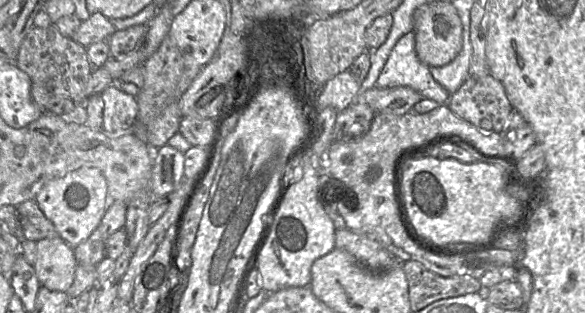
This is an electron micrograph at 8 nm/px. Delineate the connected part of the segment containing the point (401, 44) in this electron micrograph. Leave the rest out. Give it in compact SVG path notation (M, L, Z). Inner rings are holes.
M413 31L403 35L392 49L377 81L379 88L410 87L423 98L447 104L451 94L431 75L415 51Z

